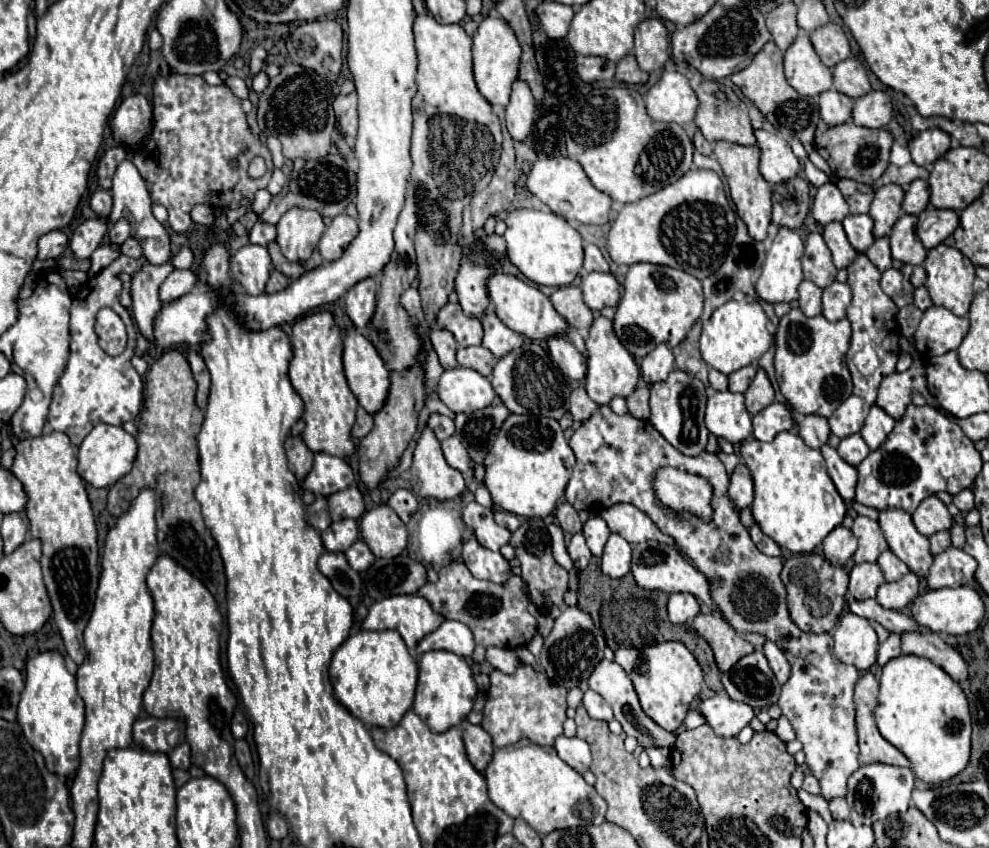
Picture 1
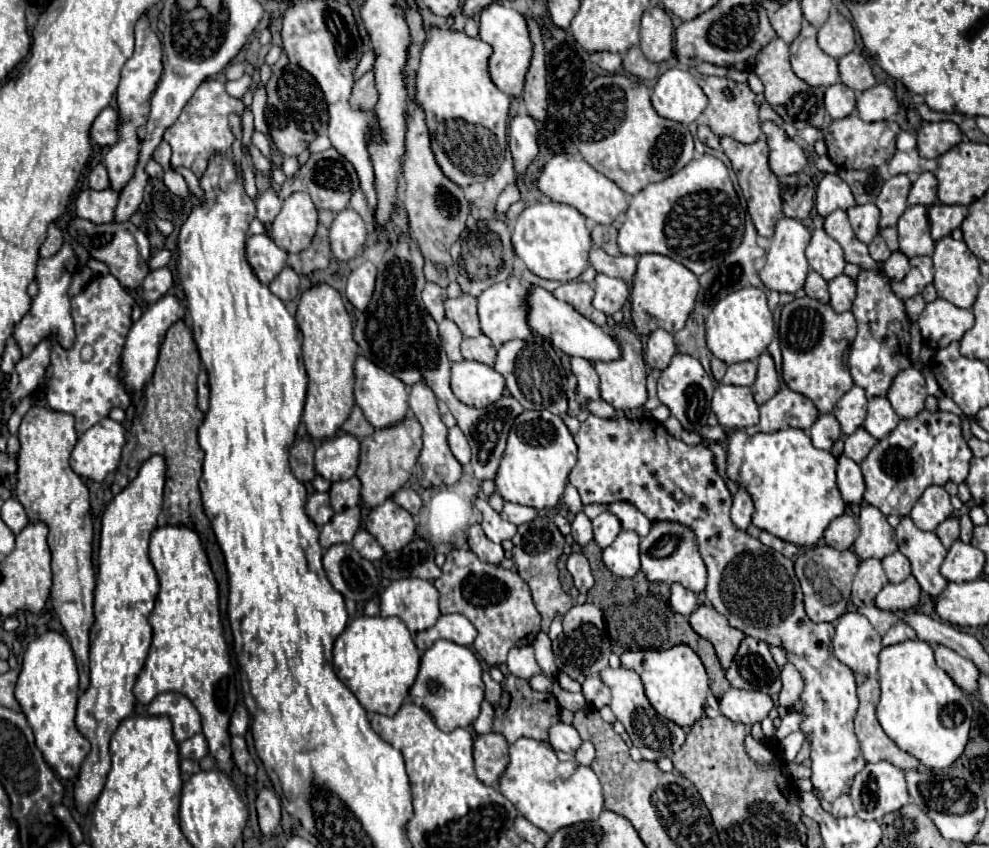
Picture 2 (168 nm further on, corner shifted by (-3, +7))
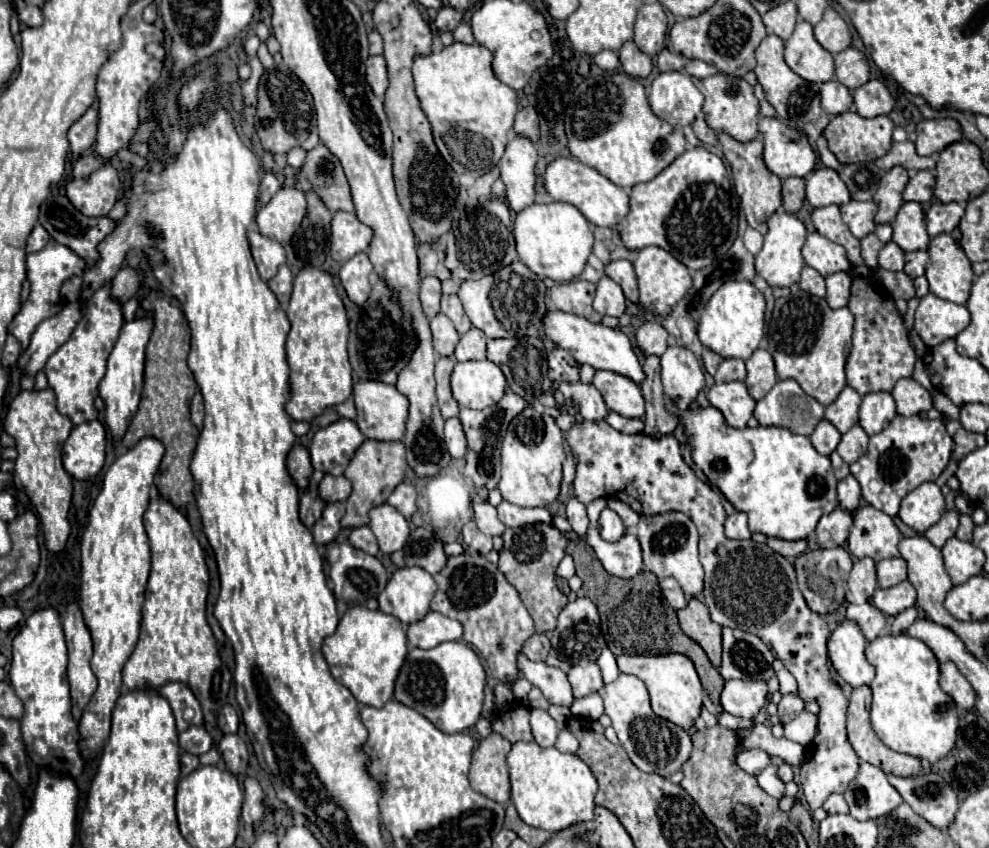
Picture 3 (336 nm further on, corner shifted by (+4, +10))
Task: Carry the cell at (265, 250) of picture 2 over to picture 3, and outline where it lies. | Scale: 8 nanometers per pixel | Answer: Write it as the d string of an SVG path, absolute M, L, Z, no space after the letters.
M256 229L248 231L248 241L250 241L250 249L252 249L252 257L256 261L258 273L264 281L272 279L278 273L278 267L286 261L284 249L280 243L260 235Z

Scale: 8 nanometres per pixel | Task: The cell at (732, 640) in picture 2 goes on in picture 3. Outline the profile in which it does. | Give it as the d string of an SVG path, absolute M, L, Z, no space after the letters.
M690 599L686 609L678 611L680 629L694 639L708 655L714 667L722 661L722 627L710 619L706 605L698 599Z

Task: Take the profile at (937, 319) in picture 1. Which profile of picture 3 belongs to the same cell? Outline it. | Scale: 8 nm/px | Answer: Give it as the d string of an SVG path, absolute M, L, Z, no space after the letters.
M934 293L920 299L916 309L914 329L926 347L940 345L946 339L956 337L970 323L970 313L966 305L950 303Z

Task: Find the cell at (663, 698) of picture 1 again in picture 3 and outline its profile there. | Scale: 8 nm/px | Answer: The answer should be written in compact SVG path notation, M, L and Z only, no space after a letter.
M668 653L668 655L620 655L618 667L622 673L632 673L640 677L650 693L652 711L658 717L664 717L684 729L694 725L694 719L700 715L702 709L702 685L698 673L688 657L682 653Z

